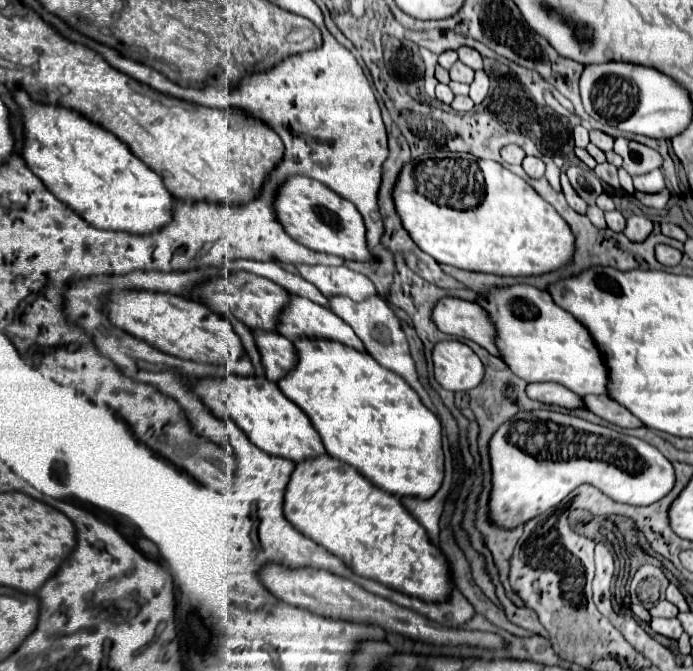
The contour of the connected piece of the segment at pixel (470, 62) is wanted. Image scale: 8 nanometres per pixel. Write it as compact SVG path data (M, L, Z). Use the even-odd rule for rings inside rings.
M461 46L461 48L457 50L457 54L459 54L459 60L461 60L463 64L467 64L469 68L473 68L473 70L483 68L483 60L481 60L481 54L479 54L477 50L467 48L467 46Z

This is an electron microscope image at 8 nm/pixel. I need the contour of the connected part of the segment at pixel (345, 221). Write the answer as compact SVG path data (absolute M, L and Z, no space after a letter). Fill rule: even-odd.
M289 176L275 194L273 212L283 224L283 230L303 246L341 256L345 260L369 260L369 250L365 246L365 224L361 214L349 200L341 198L321 182L307 176Z

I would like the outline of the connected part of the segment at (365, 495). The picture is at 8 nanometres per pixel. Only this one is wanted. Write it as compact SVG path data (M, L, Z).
M329 454L307 458L295 464L285 492L285 516L299 532L325 546L331 554L339 556L349 568L353 568L353 572L359 572L359 576L373 578L389 588L417 596L421 600L445 600L451 592L451 572L447 558L437 546L431 544L425 528L403 508L399 496L383 492L355 468L335 460Z

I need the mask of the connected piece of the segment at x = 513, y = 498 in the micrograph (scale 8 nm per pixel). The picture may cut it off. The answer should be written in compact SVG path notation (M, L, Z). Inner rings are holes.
M531 410L517 412L511 420L503 422L489 440L491 462L491 494L489 494L489 520L503 528L515 530L529 520L555 510L579 484L591 484L615 502L649 506L661 500L675 484L675 472L671 462L651 444L621 434L617 430L591 424L573 414L555 410Z

